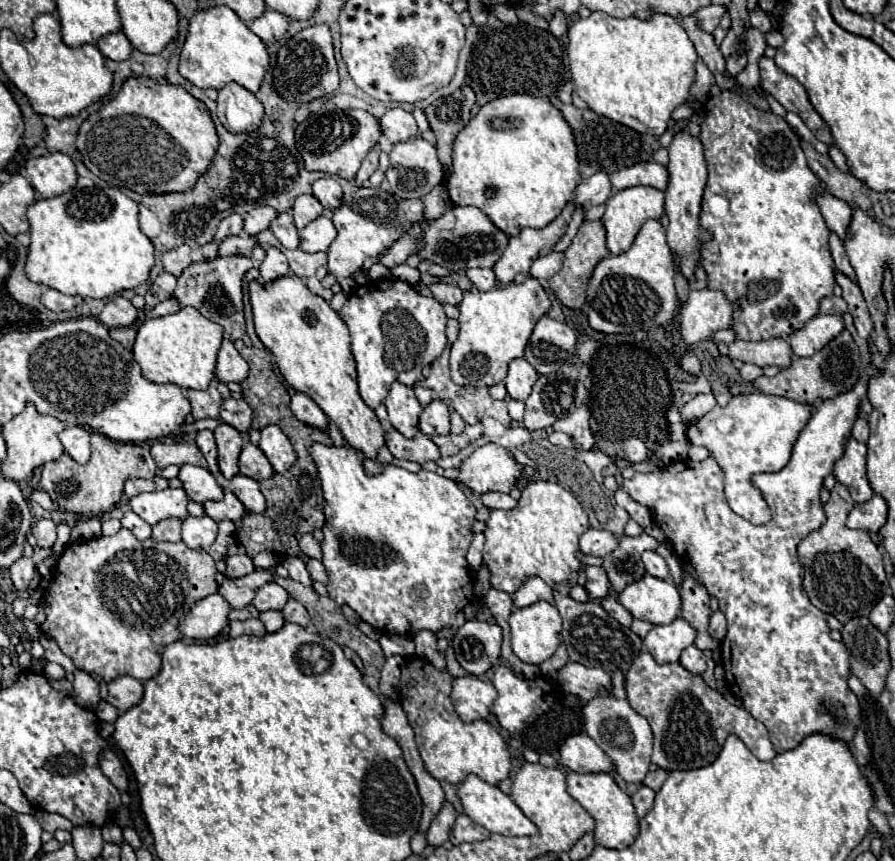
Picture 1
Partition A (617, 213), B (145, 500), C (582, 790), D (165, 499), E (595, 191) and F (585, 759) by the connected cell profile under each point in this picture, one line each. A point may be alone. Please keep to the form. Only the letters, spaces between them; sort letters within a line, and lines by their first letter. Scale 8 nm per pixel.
A
B D
C
E
F

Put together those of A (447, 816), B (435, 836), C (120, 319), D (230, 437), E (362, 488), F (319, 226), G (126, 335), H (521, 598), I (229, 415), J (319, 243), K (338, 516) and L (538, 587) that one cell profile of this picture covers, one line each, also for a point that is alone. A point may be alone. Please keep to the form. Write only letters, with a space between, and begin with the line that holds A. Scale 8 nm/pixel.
A B
C
D
E K
F J
G
H L
I

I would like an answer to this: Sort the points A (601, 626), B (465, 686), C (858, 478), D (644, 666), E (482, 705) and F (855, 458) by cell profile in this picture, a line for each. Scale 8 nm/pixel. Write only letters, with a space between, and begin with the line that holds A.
A
B E
C F
D

